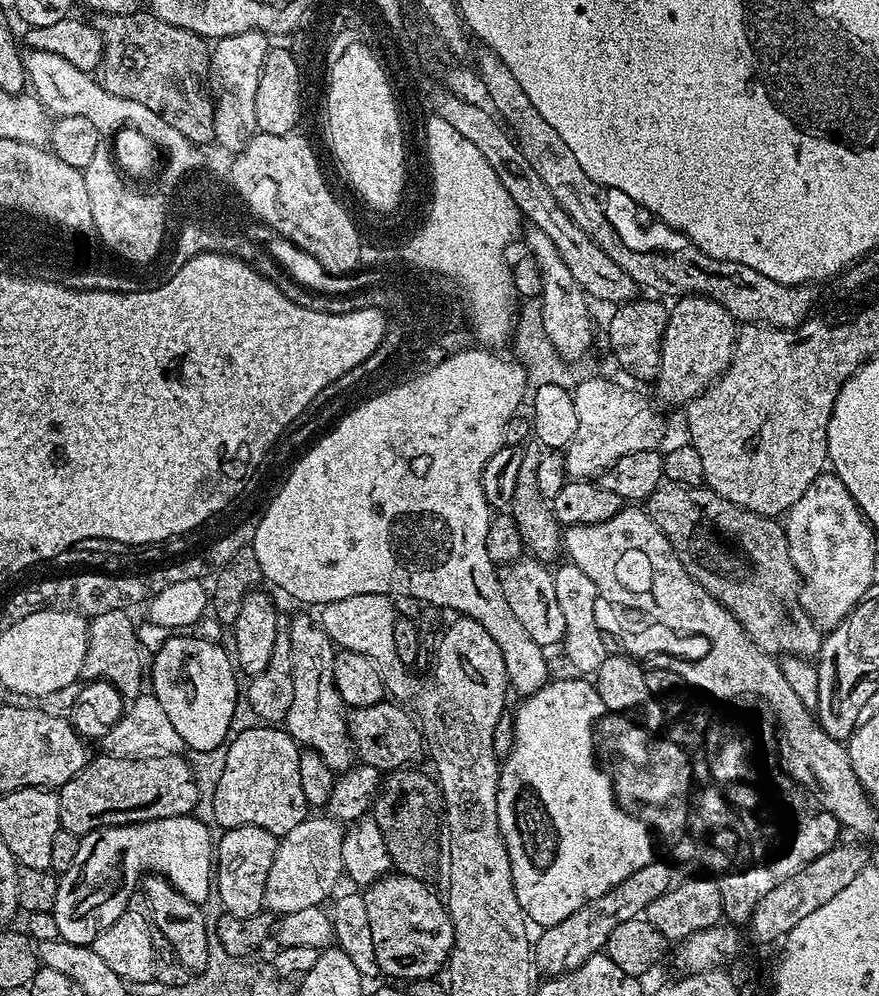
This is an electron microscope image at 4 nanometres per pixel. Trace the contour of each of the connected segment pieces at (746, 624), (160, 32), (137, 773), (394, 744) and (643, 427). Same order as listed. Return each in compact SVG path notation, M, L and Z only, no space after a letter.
M664 480L660 483L654 490L654 494L648 496L646 511L648 517L658 526L658 530L662 530L662 534L668 536L670 546L678 554L682 566L688 569L690 575L692 575L692 577L697 580L721 606L726 610L730 610L730 614L734 614L734 616L738 618L738 622L744 627L746 634L763 652L769 654L787 654L789 656L803 656L805 658L815 657L817 653L819 653L822 632L821 629L816 627L816 623L806 614L806 610L800 601L800 586L802 581L798 574L798 570L794 566L794 562L790 562L790 550L786 542L784 525L779 519L771 516L759 516L758 514L754 514L750 510L746 510L742 506L738 506L734 502L722 498L717 492L713 492L712 489L707 486L695 488L694 486L686 486L678 482L670 482L669 480Z
M137 10L125 16L97 15L94 27L100 31L104 57L100 59L98 79L104 89L118 98L128 98L154 110L163 121L168 122L192 144L205 146L214 140L214 104L210 99L206 81L210 76L210 48L204 37L185 28L170 26L151 11Z
M100 754L97 760L89 759L82 771L70 782L63 784L60 793L60 826L65 832L82 837L100 827L115 824L146 822L150 819L173 818L174 815L193 815L197 797L192 765L180 754L149 754L146 756L110 756Z
M381 702L365 708L353 708L347 713L348 733L352 739L352 747L359 763L374 766L381 774L396 771L415 765L420 752L425 751L426 745L420 734L419 723L414 719L413 713L408 712L399 703L388 704Z
M600 376L582 381L574 388L572 397L574 410L578 410L578 430L574 430L574 438L562 452L569 477L596 478L626 454L651 452L661 447L664 420L646 397Z

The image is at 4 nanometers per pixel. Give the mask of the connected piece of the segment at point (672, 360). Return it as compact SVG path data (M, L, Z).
M681 296L671 305L666 330L660 347L660 368L656 371L654 385L659 398L668 404L687 404L709 388L732 365L732 352L736 348L738 321L718 302L705 296Z

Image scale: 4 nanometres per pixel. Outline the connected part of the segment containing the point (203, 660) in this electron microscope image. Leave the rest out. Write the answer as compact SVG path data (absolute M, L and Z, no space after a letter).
M172 634L168 641L150 660L150 688L156 701L166 710L166 718L170 718L174 730L178 730L178 738L182 738L184 748L197 753L214 750L223 745L230 736L230 720L233 717L238 689L236 689L237 669L234 660L220 649L215 640L204 640L199 634Z

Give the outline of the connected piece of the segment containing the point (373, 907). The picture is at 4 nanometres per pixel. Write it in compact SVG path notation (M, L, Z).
M389 874L381 880L363 889L362 895L366 902L366 911L370 917L370 931L374 938L374 954L378 954L378 966L385 977L396 980L426 980L435 977L436 971L443 969L448 963L448 956L452 952L454 930L452 920L448 916L445 901L440 900L428 889L429 885L418 878Z

